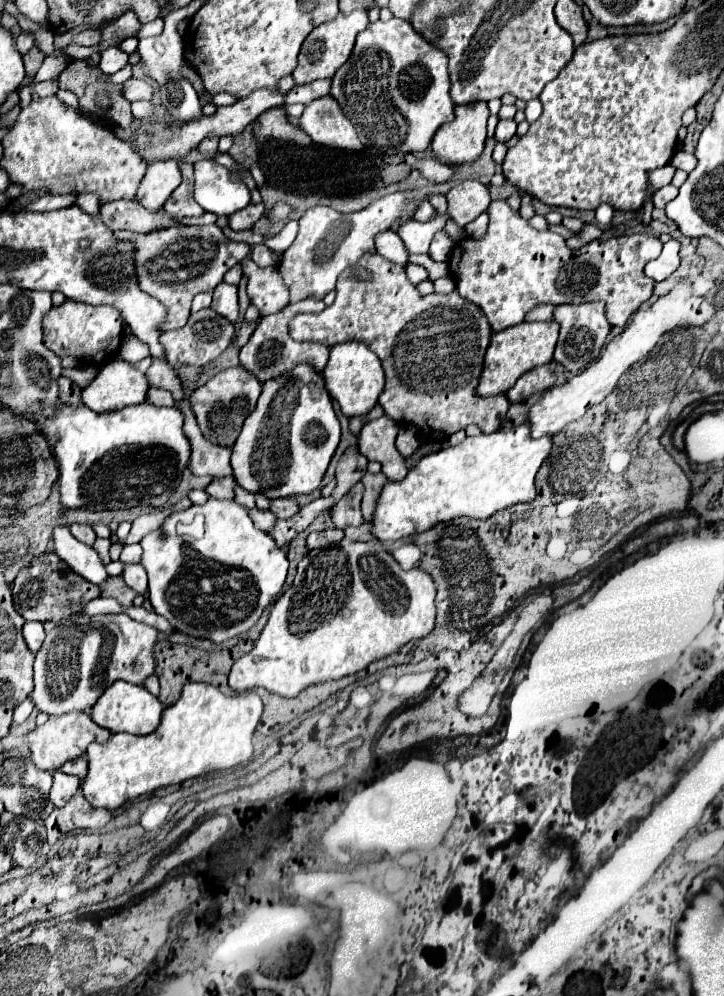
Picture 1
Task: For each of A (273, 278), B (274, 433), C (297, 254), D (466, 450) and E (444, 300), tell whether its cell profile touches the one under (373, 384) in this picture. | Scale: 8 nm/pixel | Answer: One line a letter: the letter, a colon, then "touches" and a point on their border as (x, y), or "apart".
A: apart
B: touches (325, 386)
C: apart
D: apart
E: touches (375, 355)

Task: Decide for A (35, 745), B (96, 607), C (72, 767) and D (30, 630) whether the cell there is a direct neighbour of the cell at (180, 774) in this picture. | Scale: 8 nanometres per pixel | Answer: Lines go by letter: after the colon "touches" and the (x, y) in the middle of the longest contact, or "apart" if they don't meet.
A: touches (98, 742)
B: apart
C: touches (87, 766)
D: apart

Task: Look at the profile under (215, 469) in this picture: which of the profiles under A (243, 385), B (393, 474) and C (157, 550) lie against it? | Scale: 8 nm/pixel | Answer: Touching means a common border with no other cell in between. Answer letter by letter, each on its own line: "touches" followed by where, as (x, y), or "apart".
A: touches (199, 426)
B: apart
C: apart

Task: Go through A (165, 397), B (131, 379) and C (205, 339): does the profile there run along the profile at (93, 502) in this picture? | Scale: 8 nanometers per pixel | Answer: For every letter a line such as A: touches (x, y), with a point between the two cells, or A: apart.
A: touches (160, 405)
B: touches (111, 410)
C: apart

